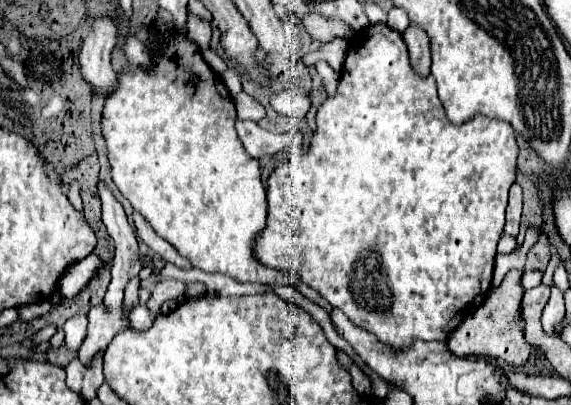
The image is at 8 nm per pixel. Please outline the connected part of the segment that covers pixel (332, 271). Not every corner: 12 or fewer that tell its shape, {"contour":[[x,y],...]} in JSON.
{"contour":[[349,42],[253,258],[401,348],[491,288],[515,132]]}

